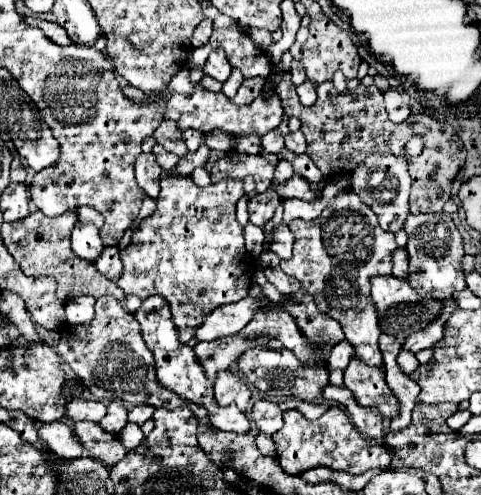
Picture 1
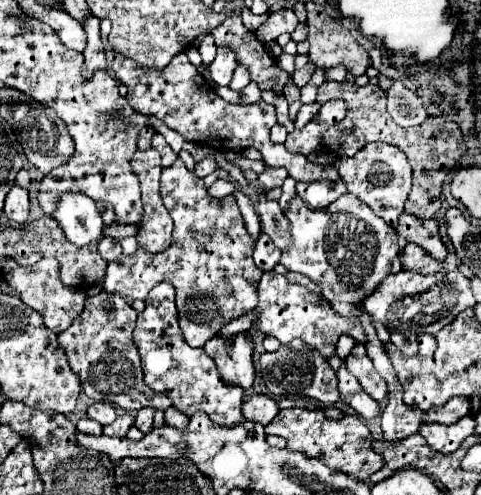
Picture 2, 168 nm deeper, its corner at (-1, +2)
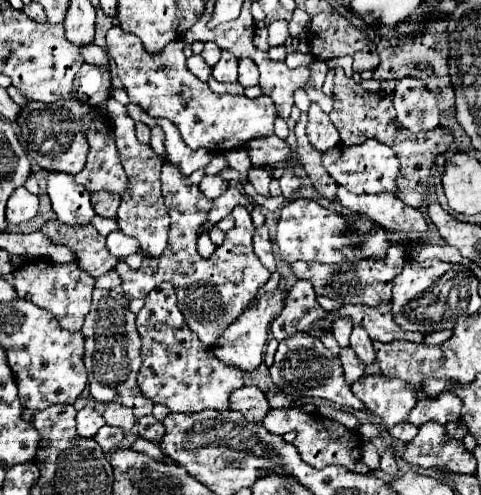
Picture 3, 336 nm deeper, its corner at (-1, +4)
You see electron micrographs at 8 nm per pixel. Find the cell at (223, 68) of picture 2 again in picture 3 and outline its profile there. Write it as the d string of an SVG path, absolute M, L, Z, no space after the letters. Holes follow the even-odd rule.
M222 52L220 62L212 68L212 76L218 82L236 82L236 78L238 78L238 58L234 54Z

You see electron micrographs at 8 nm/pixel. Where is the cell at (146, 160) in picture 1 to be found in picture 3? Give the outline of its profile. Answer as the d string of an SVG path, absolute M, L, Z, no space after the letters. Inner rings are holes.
M110 98L108 100L108 114L114 126L114 136L116 136L116 148L122 158L122 166L128 176L128 188L122 194L122 202L118 208L118 226L124 234L138 238L140 250L148 252L152 256L160 256L162 250L166 248L166 238L170 230L170 216L164 206L164 198L160 192L160 168L162 168L162 158L154 154L154 150L146 144L140 144L136 134L134 134L134 120L128 116L126 106L120 104L118 100Z

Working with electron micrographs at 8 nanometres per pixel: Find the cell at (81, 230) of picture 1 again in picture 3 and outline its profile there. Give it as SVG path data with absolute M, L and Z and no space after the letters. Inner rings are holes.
M50 172L46 192L50 196L52 210L66 226L90 224L90 220L94 218L90 192L82 184L78 184L72 174Z

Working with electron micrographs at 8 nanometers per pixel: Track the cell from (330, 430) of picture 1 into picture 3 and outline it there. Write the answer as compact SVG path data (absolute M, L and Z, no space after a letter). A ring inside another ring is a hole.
M280 408L280 410L270 410L266 414L266 418L262 420L262 426L272 432L272 434L286 434L290 430L296 430L296 438L294 438L294 446L298 450L298 454L302 456L302 460L314 468L326 468L326 466L344 466L348 470L354 470L358 474L368 474L370 468L362 462L362 440L360 434L354 430L348 430L346 426L326 420L322 416L316 414L306 414L300 408Z

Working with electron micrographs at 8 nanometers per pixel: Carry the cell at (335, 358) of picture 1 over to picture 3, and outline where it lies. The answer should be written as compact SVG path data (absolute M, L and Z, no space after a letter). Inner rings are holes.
M338 318L332 322L332 334L336 336L338 344L344 348L348 346L348 338L350 338L350 332L352 332L352 322L350 318Z

